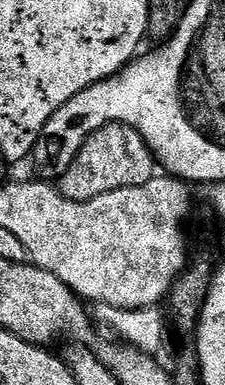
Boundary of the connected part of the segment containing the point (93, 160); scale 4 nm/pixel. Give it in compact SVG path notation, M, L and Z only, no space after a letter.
M106 125L83 145L70 171L57 185L71 201L91 201L113 191L141 187L157 175L157 158L147 145L147 138L132 125Z

